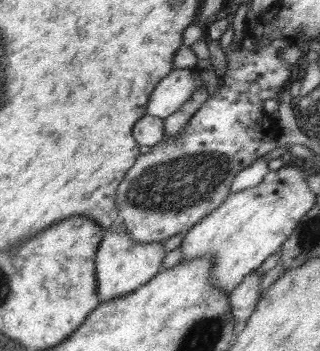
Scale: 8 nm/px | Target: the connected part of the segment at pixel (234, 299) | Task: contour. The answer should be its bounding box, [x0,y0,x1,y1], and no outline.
[228,269,262,332]

